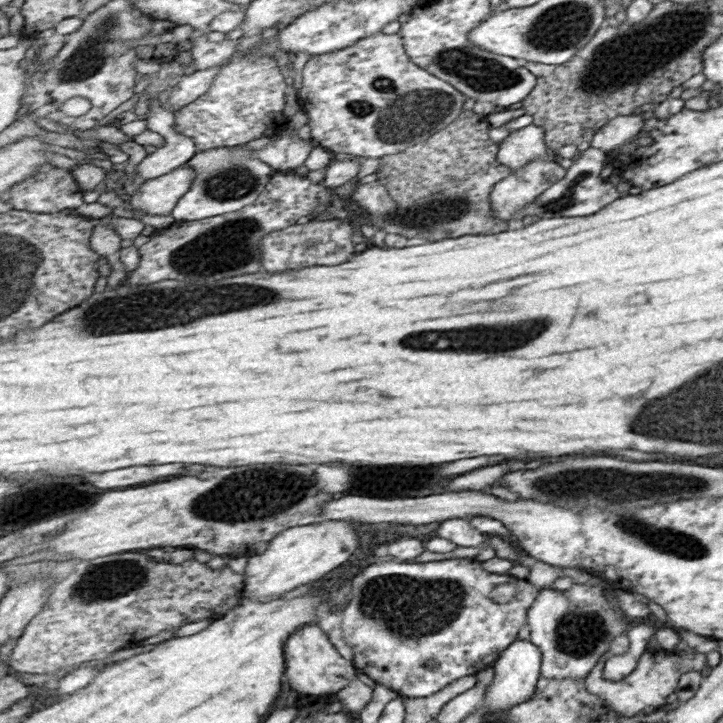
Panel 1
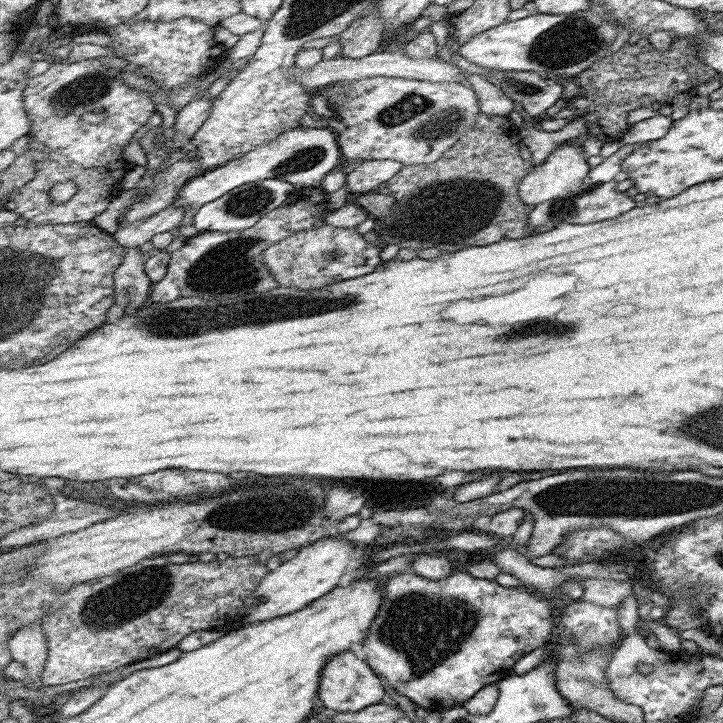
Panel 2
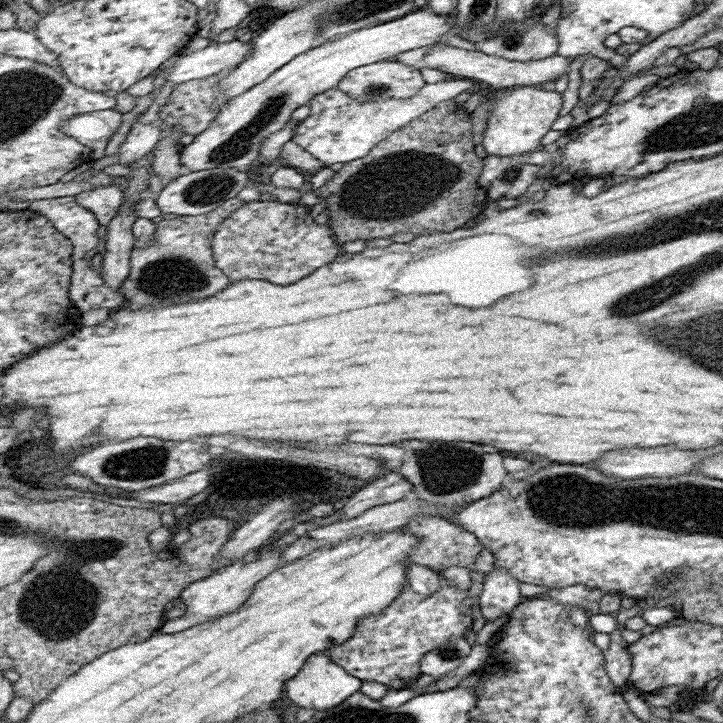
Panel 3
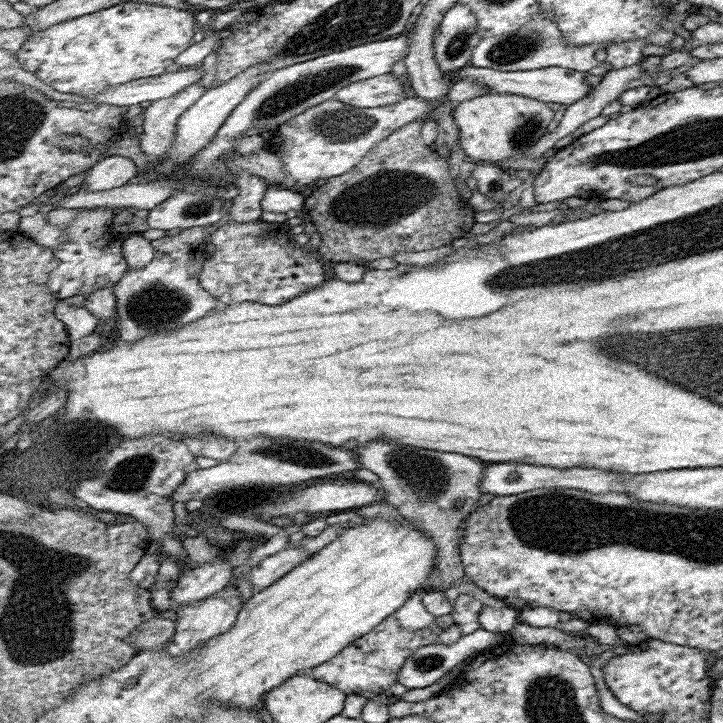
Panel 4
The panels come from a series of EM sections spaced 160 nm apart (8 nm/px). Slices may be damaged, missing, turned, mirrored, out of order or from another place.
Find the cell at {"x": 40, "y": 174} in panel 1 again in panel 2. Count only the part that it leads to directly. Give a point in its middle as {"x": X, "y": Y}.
{"x": 93, "y": 160}

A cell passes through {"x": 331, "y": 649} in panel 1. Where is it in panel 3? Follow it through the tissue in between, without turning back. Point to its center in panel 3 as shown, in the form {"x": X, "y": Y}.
{"x": 324, "y": 684}

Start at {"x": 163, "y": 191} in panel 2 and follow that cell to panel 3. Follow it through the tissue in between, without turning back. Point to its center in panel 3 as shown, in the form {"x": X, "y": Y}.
{"x": 106, "y": 202}

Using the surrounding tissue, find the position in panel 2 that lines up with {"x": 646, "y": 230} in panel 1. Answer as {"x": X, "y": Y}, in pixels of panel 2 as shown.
{"x": 673, "y": 238}

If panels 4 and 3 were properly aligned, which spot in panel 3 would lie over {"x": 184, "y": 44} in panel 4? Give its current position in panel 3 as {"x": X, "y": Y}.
{"x": 194, "y": 29}

